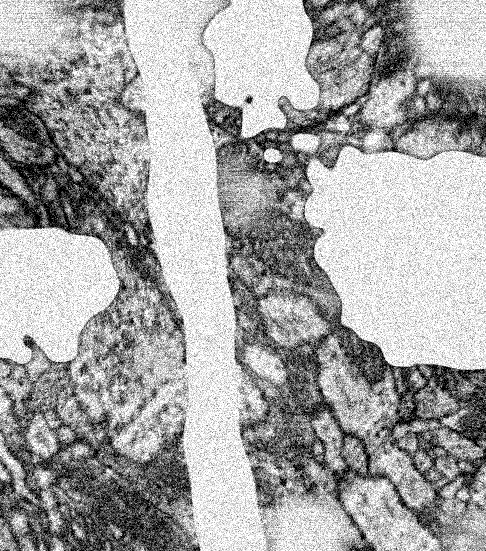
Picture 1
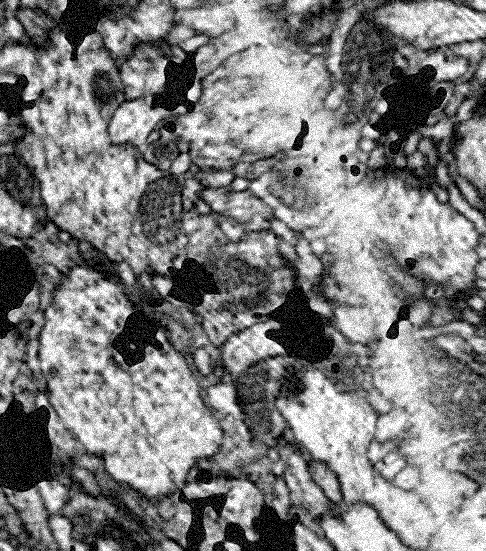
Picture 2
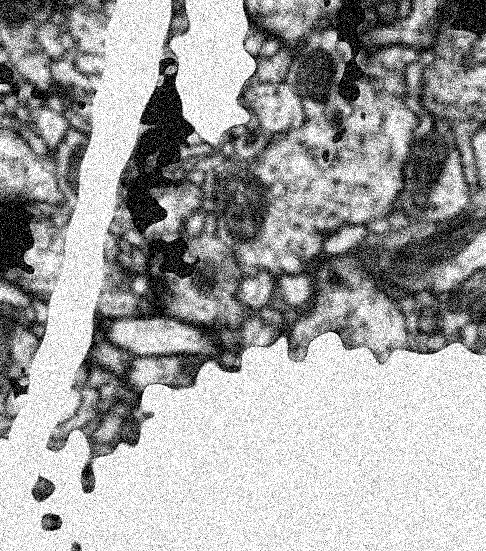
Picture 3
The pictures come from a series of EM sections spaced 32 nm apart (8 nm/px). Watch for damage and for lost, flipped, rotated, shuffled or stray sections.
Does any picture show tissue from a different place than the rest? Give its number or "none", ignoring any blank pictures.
none

